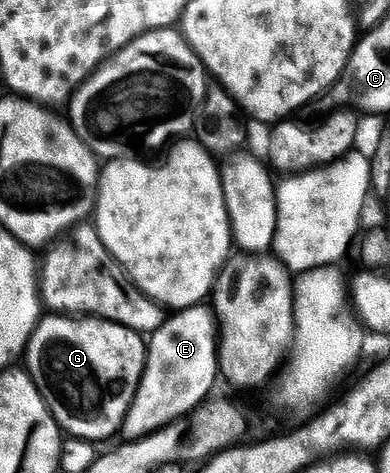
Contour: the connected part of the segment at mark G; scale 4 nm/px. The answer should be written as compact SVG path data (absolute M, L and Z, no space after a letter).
M61 313L49 317L43 318L30 334L24 352L26 374L42 394L52 417L67 436L91 441L117 436L122 430L122 422L126 420L146 368L147 340L137 331L129 331L127 327L110 323L106 319L67 317Z

